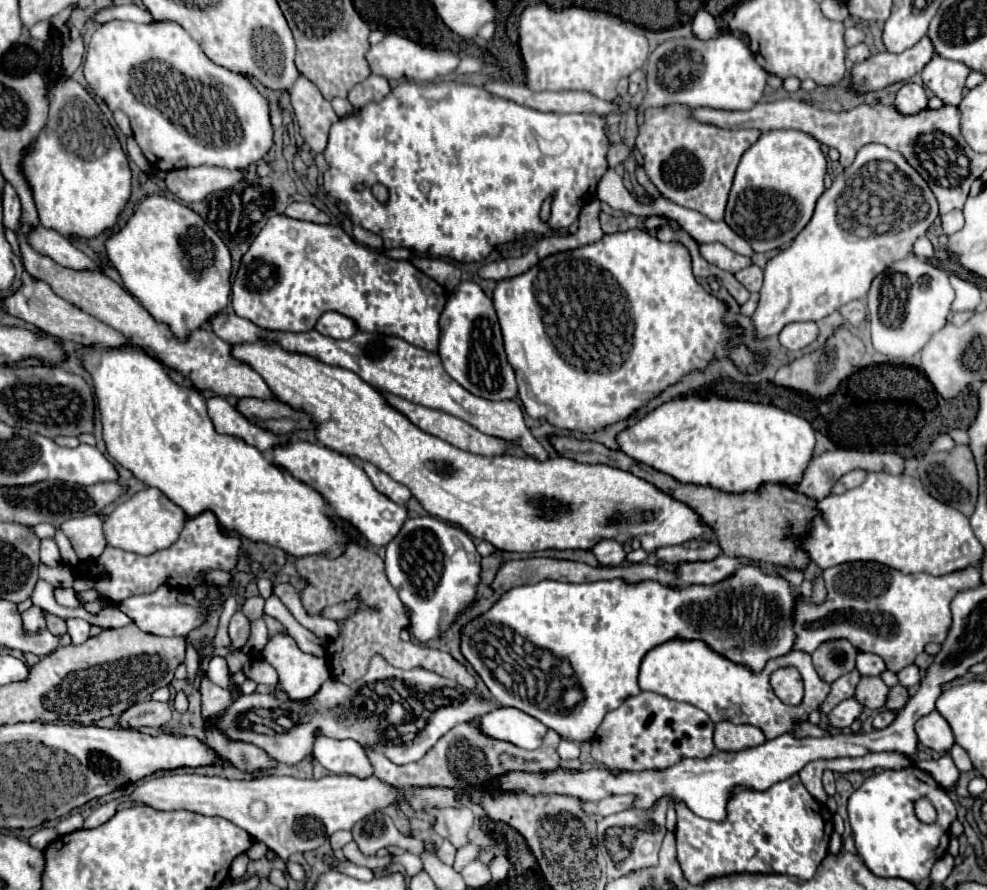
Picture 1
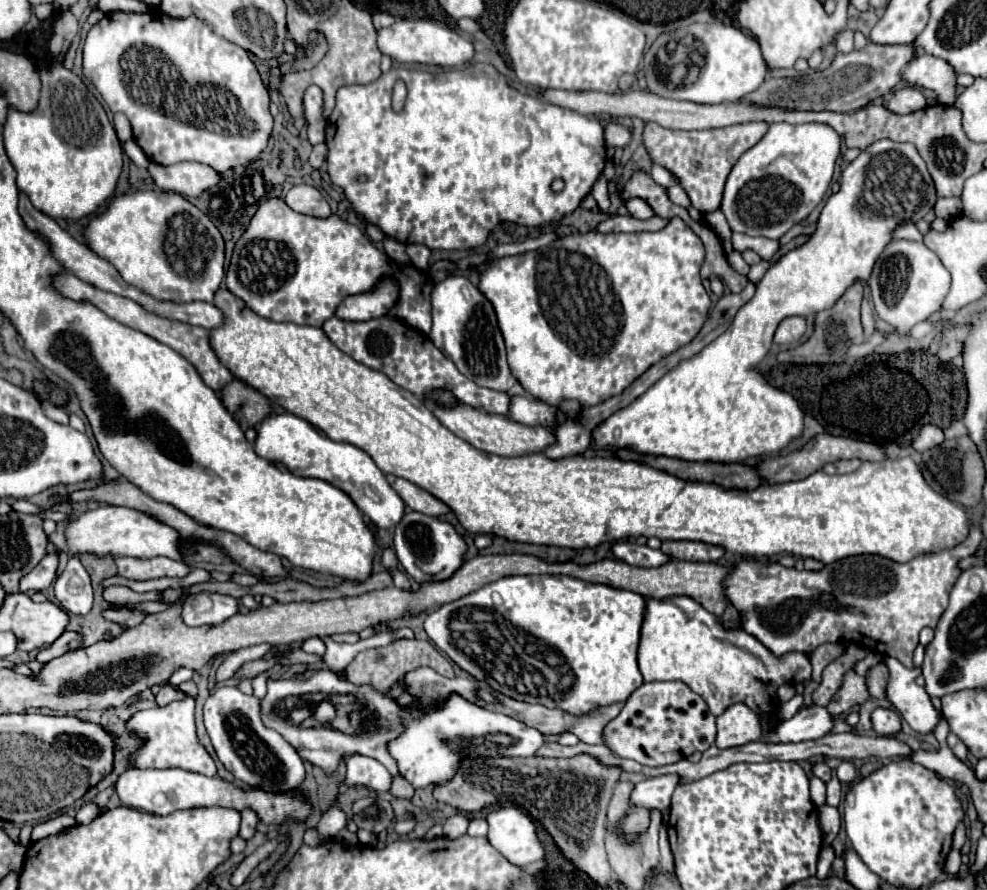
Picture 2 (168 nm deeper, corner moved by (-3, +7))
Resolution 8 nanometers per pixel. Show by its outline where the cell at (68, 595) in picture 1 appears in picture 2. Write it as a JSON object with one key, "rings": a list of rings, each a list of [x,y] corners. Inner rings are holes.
{"rings":[[[47,555],[41,559],[41,563],[21,579],[21,591],[45,591],[47,587],[53,585],[55,581],[55,571],[57,571],[57,555]]]}

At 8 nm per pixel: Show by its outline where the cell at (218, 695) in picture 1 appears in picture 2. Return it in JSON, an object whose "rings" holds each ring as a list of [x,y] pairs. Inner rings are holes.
{"rings":[[[217,687],[203,707],[205,727],[219,761],[235,779],[251,789],[269,793],[301,791],[305,765],[299,753],[261,719],[261,703],[255,695],[245,695],[237,687]]]}

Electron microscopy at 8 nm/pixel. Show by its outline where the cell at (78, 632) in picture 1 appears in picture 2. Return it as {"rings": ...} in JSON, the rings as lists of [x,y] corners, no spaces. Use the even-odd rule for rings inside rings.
{"rings":[[[71,557],[65,571],[55,579],[55,597],[71,615],[85,615],[93,605],[93,587],[79,557]]]}

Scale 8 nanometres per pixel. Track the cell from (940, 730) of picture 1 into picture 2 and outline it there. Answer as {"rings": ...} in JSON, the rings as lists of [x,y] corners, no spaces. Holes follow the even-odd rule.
{"rings":[[[885,659],[889,667],[889,679],[885,685],[885,699],[895,711],[903,715],[911,729],[917,733],[929,733],[939,721],[939,711],[931,705],[931,699],[923,687],[915,683],[921,675],[919,669],[907,669],[897,659]]]}

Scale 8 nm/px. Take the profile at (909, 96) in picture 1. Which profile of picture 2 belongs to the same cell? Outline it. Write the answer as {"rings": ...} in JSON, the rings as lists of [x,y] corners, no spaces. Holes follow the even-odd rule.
{"rings":[[[903,85],[897,91],[893,91],[891,101],[887,103],[887,109],[893,113],[913,113],[927,105],[923,93],[913,85]]]}

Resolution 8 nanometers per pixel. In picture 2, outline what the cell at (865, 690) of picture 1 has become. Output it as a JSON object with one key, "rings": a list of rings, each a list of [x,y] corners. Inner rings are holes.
{"rings":[[[847,671],[837,695],[833,695],[833,699],[829,701],[827,711],[829,715],[841,715],[841,713],[847,713],[851,707],[861,705],[867,699],[869,699],[869,691],[867,691],[865,679],[855,671]]]}

